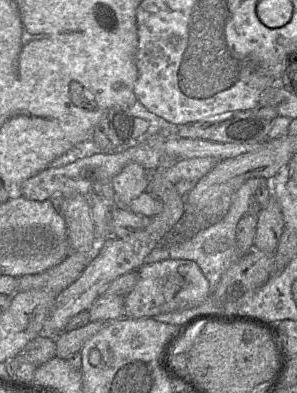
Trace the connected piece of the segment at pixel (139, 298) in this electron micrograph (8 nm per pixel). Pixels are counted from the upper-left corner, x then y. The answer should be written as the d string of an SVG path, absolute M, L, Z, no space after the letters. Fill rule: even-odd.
M163 260L144 264L138 269L139 282L125 295L124 316L132 319L153 318L158 315L199 306L210 294L210 285L199 265L191 260Z

